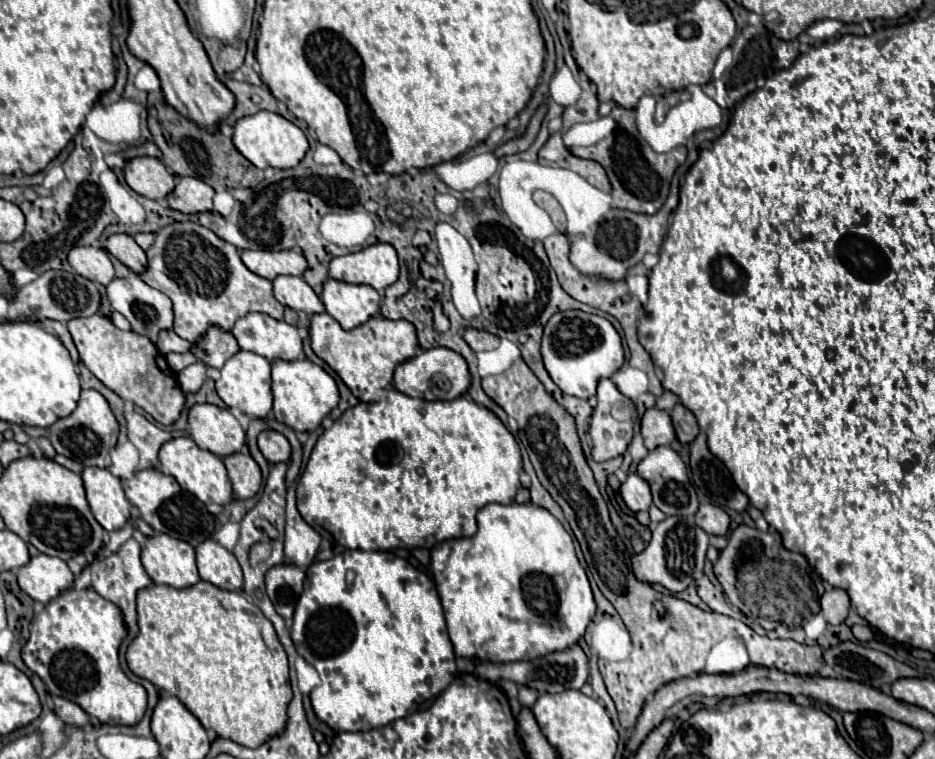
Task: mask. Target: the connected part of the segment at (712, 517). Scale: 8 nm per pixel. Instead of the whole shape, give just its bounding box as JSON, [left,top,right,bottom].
[695,503,731,535]

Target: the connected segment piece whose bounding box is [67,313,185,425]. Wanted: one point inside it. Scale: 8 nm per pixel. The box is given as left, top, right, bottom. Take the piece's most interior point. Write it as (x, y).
(130, 365)

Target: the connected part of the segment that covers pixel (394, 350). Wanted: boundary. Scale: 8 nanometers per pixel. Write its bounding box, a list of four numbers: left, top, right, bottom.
[311,313,417,403]

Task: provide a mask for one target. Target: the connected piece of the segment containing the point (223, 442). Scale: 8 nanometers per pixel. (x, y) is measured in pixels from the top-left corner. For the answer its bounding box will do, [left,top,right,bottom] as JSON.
[189,405,245,457]

